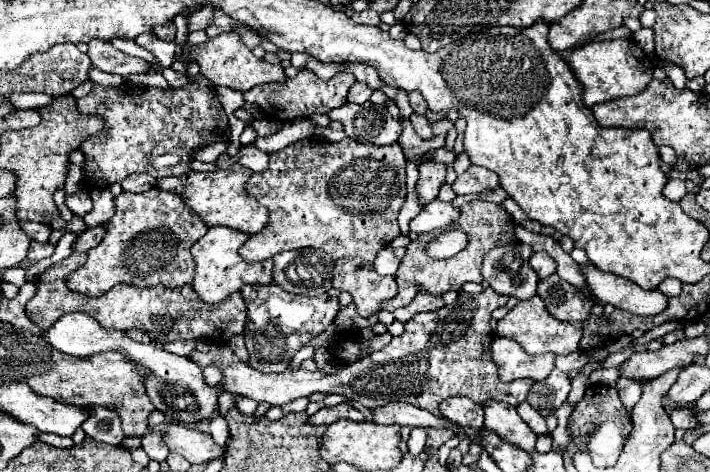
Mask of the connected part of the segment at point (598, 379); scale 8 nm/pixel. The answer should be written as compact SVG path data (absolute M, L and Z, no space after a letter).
M601 368L590 374L589 381L592 385L616 387L618 376L619 372L615 368Z

